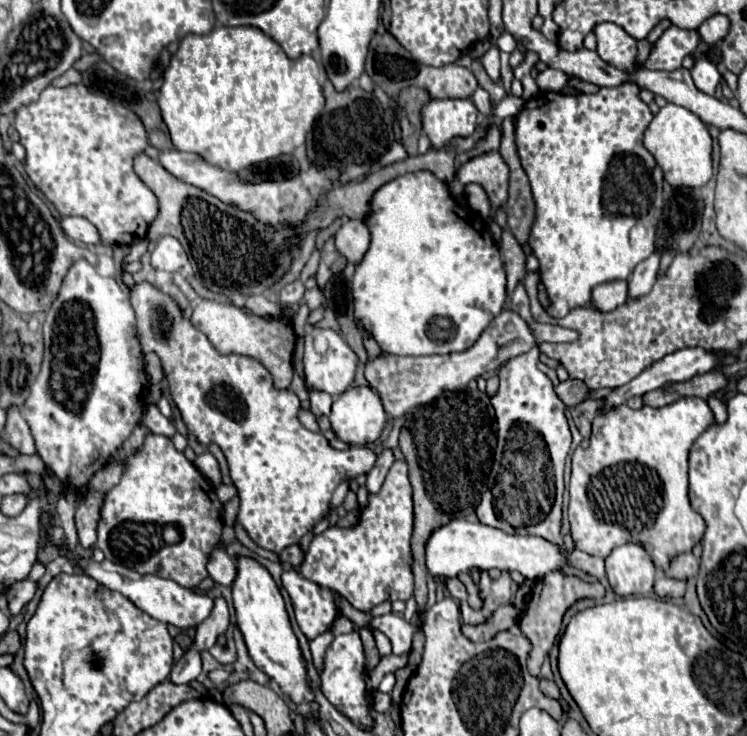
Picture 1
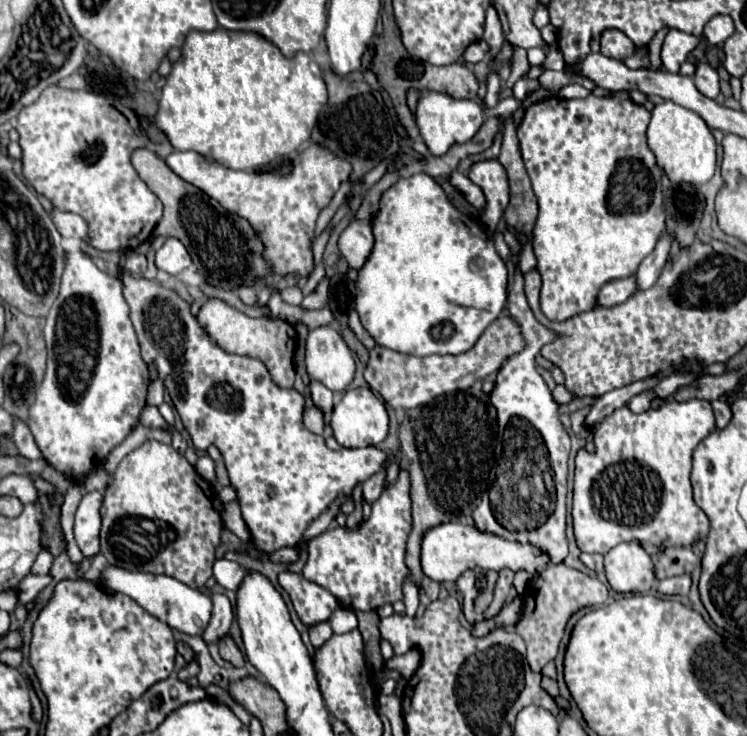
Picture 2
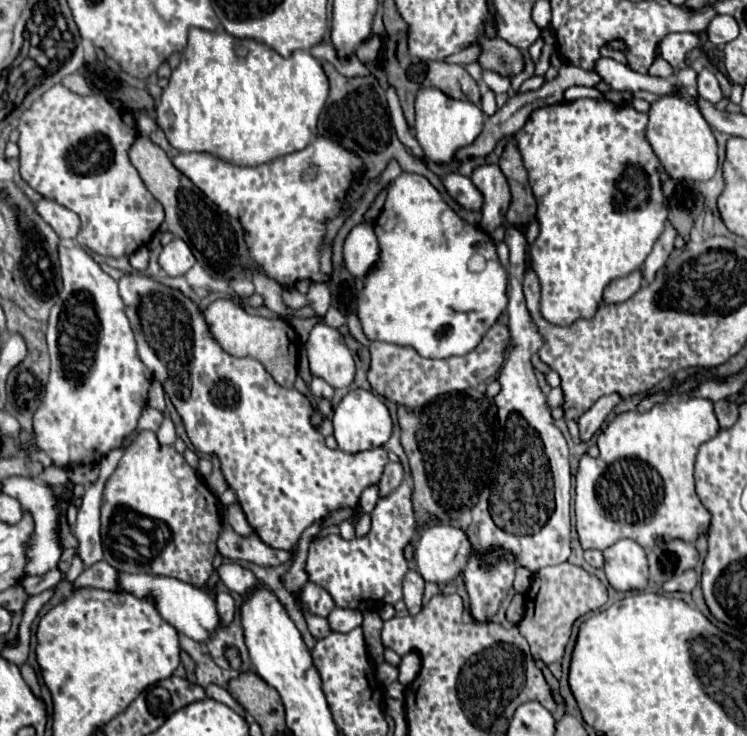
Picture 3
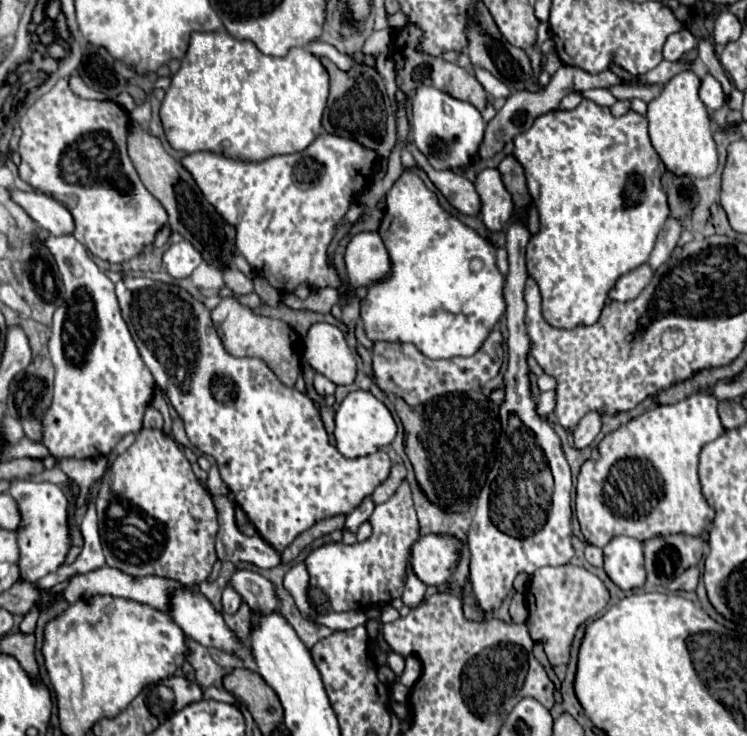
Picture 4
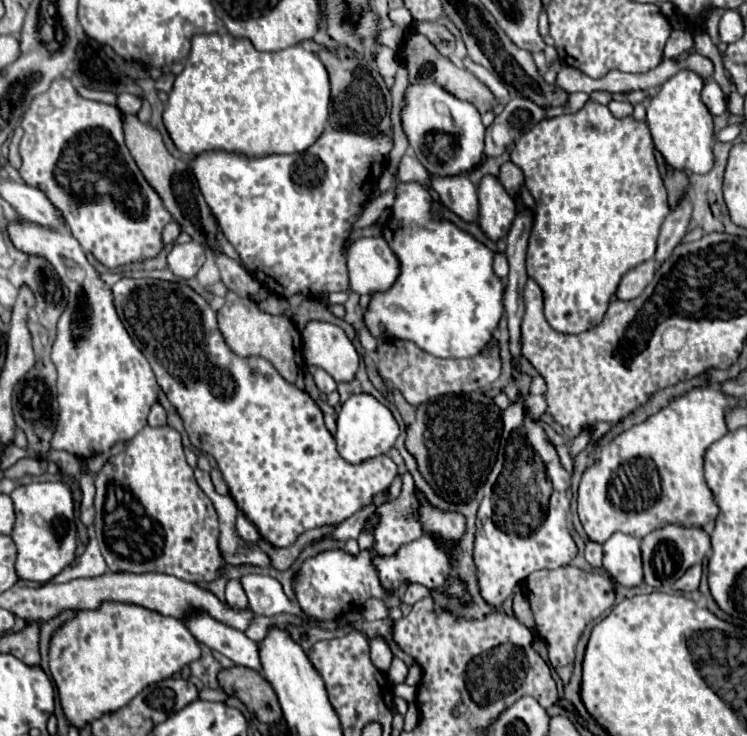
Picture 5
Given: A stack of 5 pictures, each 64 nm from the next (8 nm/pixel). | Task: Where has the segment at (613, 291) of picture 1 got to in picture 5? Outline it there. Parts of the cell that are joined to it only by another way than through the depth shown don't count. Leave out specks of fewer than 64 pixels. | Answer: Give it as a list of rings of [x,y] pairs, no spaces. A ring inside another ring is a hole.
[[[646,260],[646,262],[642,262],[640,266],[636,266],[636,268],[632,268],[630,272],[626,272],[624,278],[622,278],[622,282],[620,282],[620,286],[618,286],[616,296],[618,296],[620,300],[632,300],[632,298],[640,296],[640,292],[642,292],[642,290],[650,284],[650,280],[654,278],[656,268],[658,268],[656,260]]]

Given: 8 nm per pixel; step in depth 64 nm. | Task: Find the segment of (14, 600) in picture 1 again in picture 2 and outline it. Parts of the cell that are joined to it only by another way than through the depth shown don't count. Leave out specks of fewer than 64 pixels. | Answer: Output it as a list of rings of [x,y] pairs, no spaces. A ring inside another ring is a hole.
[[[28,574],[20,584],[18,584],[18,600],[20,604],[28,604],[32,602],[38,592],[42,592],[48,584],[52,582],[52,574],[44,574],[44,576],[36,576],[36,574]]]

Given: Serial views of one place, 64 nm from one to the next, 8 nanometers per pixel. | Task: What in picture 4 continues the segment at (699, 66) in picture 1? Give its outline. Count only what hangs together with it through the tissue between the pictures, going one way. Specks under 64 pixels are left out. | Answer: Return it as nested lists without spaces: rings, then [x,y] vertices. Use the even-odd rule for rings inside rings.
[[[706,74],[706,78],[702,80],[700,100],[708,106],[710,112],[716,112],[716,110],[720,110],[726,104],[726,94],[722,92],[720,82],[716,78],[712,78],[710,74]]]

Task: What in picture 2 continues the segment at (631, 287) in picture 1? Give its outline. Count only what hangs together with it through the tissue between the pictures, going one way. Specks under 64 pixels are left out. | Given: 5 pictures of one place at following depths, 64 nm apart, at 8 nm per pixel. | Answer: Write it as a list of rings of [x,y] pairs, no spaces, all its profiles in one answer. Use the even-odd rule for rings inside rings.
[[[668,232],[662,234],[662,238],[658,240],[654,252],[650,256],[646,256],[642,260],[642,264],[638,266],[636,270],[636,282],[638,282],[638,288],[640,290],[646,290],[650,286],[656,284],[666,260],[668,260],[668,254],[670,254],[670,244],[672,244],[672,236],[668,236]]]

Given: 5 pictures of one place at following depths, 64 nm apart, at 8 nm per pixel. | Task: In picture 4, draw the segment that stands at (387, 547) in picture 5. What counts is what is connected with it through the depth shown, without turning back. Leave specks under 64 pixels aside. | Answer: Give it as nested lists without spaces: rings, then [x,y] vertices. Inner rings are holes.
[[[402,480],[402,484],[388,502],[374,508],[372,520],[372,536],[366,542],[356,542],[352,546],[326,544],[312,550],[306,558],[306,568],[310,574],[308,588],[318,588],[326,596],[328,612],[384,606],[388,600],[402,596],[402,580],[406,576],[410,546],[420,538],[420,524],[416,518],[408,480]]]

